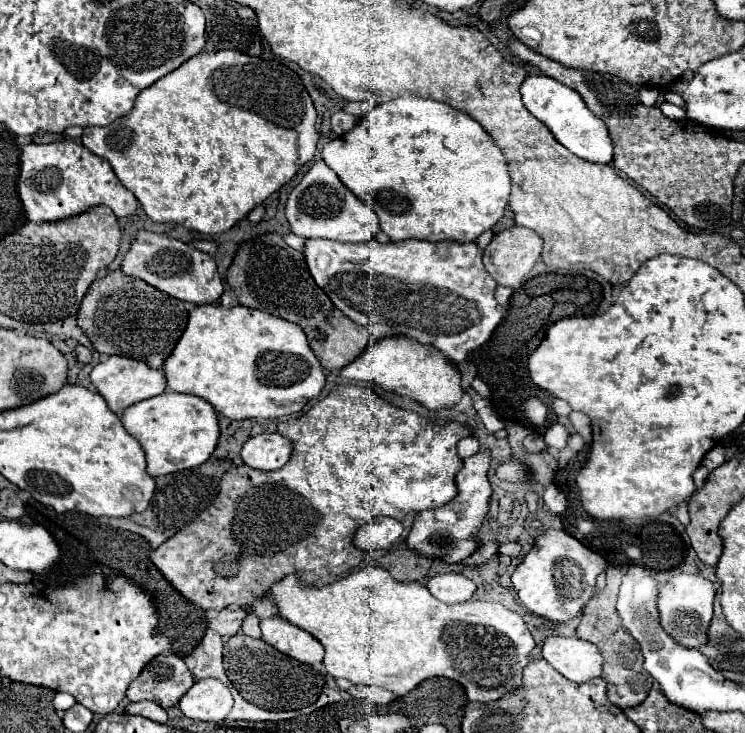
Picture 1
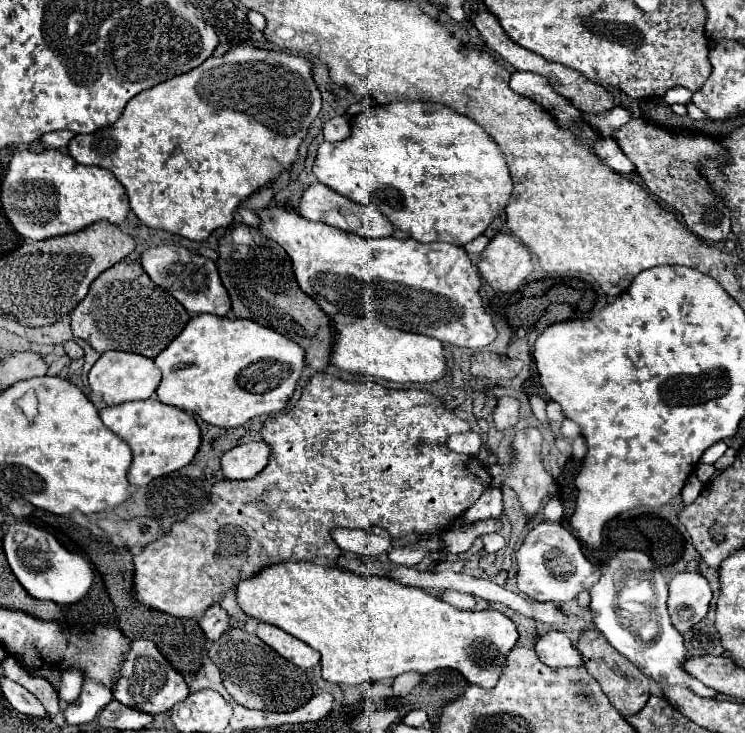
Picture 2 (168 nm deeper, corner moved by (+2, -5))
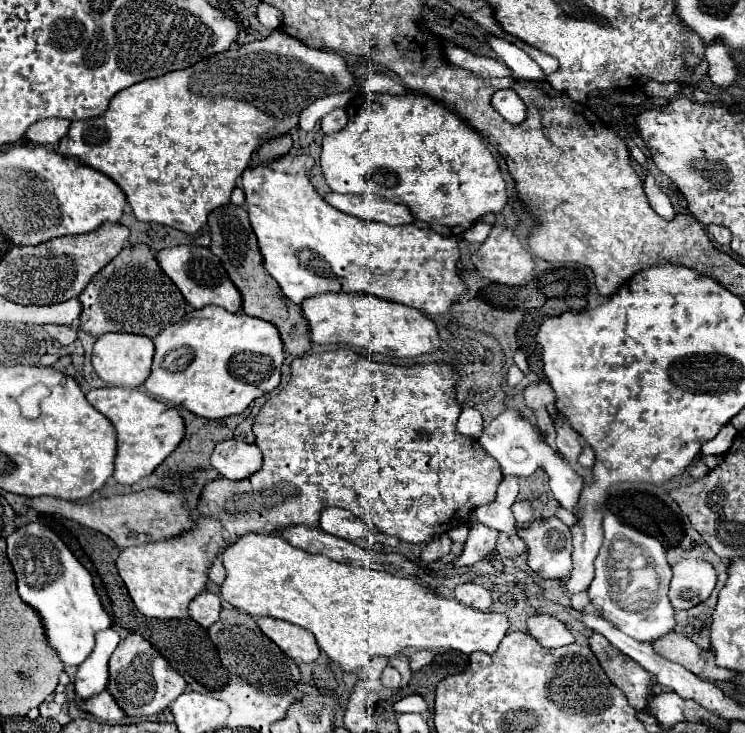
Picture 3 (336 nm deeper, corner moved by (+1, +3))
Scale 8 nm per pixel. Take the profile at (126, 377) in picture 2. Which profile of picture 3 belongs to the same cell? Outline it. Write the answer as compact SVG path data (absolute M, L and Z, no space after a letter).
M104 333L94 343L92 365L102 381L110 387L140 387L148 377L154 357L154 343L150 337L134 333Z

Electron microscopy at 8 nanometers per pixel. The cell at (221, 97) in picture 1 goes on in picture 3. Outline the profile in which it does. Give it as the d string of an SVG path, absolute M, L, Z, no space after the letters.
M282 29L272 31L266 39L242 45L236 51L226 51L226 53L218 53L214 57L208 57L184 71L172 71L164 77L156 77L156 79L148 79L148 81L140 81L136 85L130 85L128 89L122 89L120 93L116 93L116 97L112 97L112 103L108 105L108 109L104 111L102 117L96 119L82 119L82 121L72 121L68 133L60 139L60 145L56 149L56 153L60 153L62 157L76 157L80 163L108 175L114 183L120 185L120 189L126 193L126 199L136 215L138 221L148 221L148 223L160 223L160 225L168 225L174 229L180 229L184 233L196 233L206 225L206 217L212 209L216 209L216 205L224 205L230 199L230 193L236 185L236 179L242 175L242 171L250 165L252 153L262 145L262 141L268 141L272 137L290 133L292 127L298 125L298 115L304 107L308 107L310 103L314 103L318 97L326 97L326 95L334 95L334 93L346 93L352 91L352 87L356 87L356 79L354 73L348 69L346 59L340 57L334 51L324 51L324 49L312 49L308 45L304 45L302 41L294 39L292 35L284 33Z

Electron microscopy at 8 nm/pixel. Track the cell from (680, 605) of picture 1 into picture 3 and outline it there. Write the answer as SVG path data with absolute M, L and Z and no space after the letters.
M682 559L672 567L670 603L674 609L690 609L708 599L716 587L716 571L704 559Z

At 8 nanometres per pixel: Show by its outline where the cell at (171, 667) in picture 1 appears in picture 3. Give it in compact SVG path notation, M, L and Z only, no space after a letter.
M128 635L110 655L108 661L108 685L106 691L114 697L126 717L148 717L166 709L186 689L186 681L152 649L140 635Z

